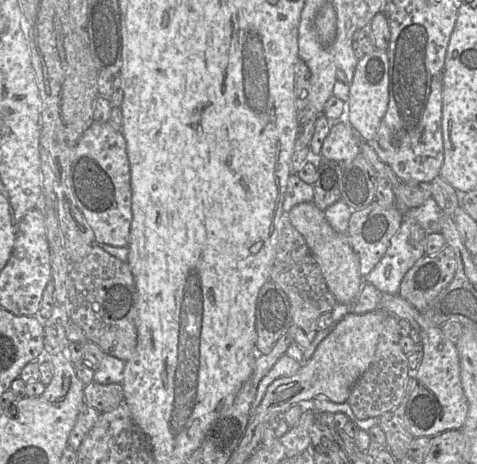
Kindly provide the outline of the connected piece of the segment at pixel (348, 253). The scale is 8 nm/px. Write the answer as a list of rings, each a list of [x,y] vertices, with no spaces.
[[[313,202],[295,205],[289,212],[295,229],[303,235],[315,260],[319,264],[325,282],[340,304],[351,305],[362,291],[364,279],[360,273],[359,257],[352,248],[347,235],[336,232],[325,217],[325,212]]]

